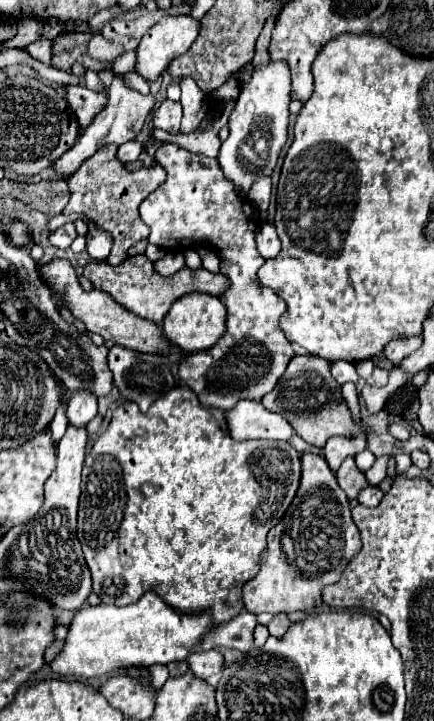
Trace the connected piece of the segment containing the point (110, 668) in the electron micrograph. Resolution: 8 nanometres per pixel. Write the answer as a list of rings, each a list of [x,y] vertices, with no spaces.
[[[155,592],[143,594],[143,598],[135,604],[117,608],[117,606],[83,606],[75,618],[71,620],[67,628],[67,638],[63,650],[55,656],[51,662],[51,670],[59,676],[65,678],[75,678],[75,680],[87,680],[93,676],[105,676],[111,674],[119,668],[131,666],[131,664],[169,664],[175,660],[185,660],[189,650],[199,642],[203,634],[211,630],[211,620],[207,614],[193,614],[191,618],[187,614],[179,614],[173,608],[169,608]]]

